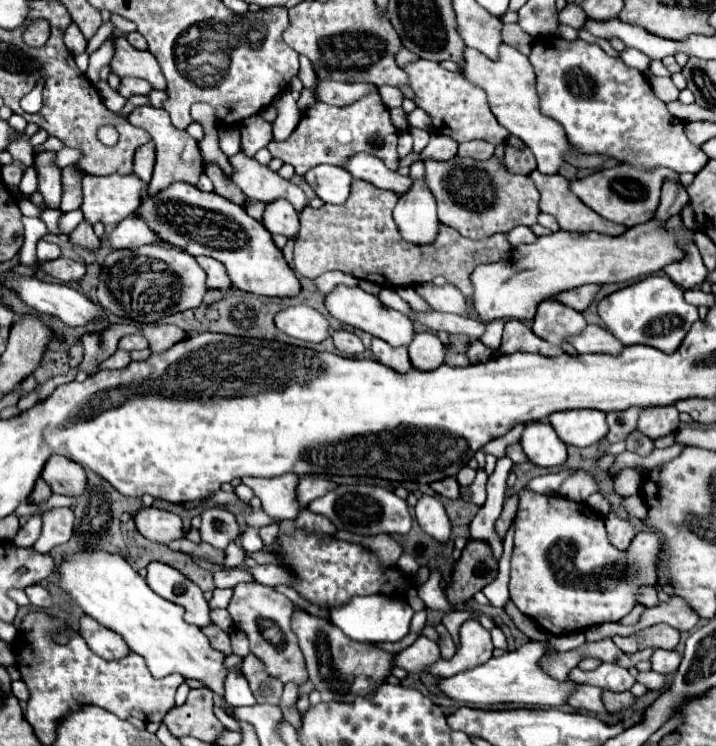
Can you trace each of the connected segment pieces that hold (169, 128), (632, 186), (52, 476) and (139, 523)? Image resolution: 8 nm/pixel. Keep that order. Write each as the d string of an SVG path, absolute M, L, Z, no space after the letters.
M140 105L128 115L128 121L134 127L148 131L156 145L156 165L154 165L154 175L150 181L150 193L158 193L158 189L164 189L166 185L170 185L174 181L186 181L192 185L198 183L198 177L202 173L202 157L200 157L198 143L186 131L174 129L174 125L170 123L170 117L164 109L156 109L152 105Z
M616 165L612 169L596 171L592 175L572 181L570 189L584 205L588 205L592 211L602 215L604 219L614 221L614 223L622 223L626 227L634 227L634 225L650 221L650 217L656 213L660 189L666 179L678 181L678 175L670 169L656 169L654 173L642 173L642 171L628 167L628 165Z
M52 455L46 461L40 477L50 485L52 493L78 497L82 489L86 489L84 469L64 455Z
M142 507L134 513L134 523L138 533L146 539L156 543L170 543L174 539L184 537L182 521L172 511L156 509L156 507Z

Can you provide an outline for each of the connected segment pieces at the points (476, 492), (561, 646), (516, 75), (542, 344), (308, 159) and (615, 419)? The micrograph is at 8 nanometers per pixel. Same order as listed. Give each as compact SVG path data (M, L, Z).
M478 469L474 483L468 485L466 489L460 489L460 497L464 501L474 503L474 505L484 505L484 501L486 501L486 481L488 481L488 475L482 469Z
M570 633L570 635L562 635L562 637L550 637L544 641L528 641L526 645L522 645L516 651L506 651L500 657L492 657L486 663L462 671L458 675L452 677L444 677L438 679L438 687L440 691L454 699L454 701L462 701L468 705L500 705L500 703L518 703L518 705L550 705L550 707L562 707L566 705L566 697L568 693L572 693L572 689L576 687L576 683L572 681L564 681L558 683L552 677L548 677L540 667L538 667L538 659L546 653L546 651L568 651L574 649L578 645L584 643L584 633Z
M508 43L500 45L496 61L492 61L490 57L486 57L484 53L480 53L472 47L464 47L462 57L464 57L464 65L460 71L472 85L486 91L488 107L494 113L494 117L498 119L498 123L502 127L506 127L512 135L520 137L532 149L532 153L538 161L540 173L544 173L544 175L558 173L558 167L564 163L562 155L574 153L574 151L570 151L562 125L558 125L558 121L554 121L550 117L542 117L542 113L538 109L536 77L534 77L534 69L532 69L528 57L522 55L518 49L510 47Z
M508 321L504 327L502 337L502 353L516 353L516 351L528 351L528 353L542 353L542 355L558 355L564 353L558 345L552 345L540 337L534 335L530 327L526 327L522 321Z
M372 89L366 97L358 99L346 107L330 107L326 103L316 101L312 107L304 111L304 117L294 129L294 133L286 141L272 141L268 145L272 157L290 163L298 175L304 175L308 169L328 163L344 167L346 161L356 153L370 153L386 163L388 169L398 169L398 153L396 153L398 131L390 121L388 109L382 105L380 95Z
M626 409L626 413L610 413L608 415L608 435L606 439L610 443L616 441L624 441L634 429L636 429L636 421L638 421L638 413L642 409Z

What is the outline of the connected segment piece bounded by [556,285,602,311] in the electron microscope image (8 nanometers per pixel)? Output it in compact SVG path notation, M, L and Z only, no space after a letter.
M582 285L578 289L560 293L556 299L562 301L564 305L570 305L576 311L586 311L592 305L592 301L600 289L602 289L602 285Z

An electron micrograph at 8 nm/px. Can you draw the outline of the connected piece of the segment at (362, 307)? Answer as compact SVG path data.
M338 285L338 287L334 287L332 293L326 295L324 305L330 311L330 315L336 317L338 321L348 323L348 325L352 325L356 329L362 329L362 331L366 331L366 333L370 333L374 337L380 337L390 345L410 345L410 341L414 337L414 325L406 315L384 307L378 297L362 291L360 287Z

